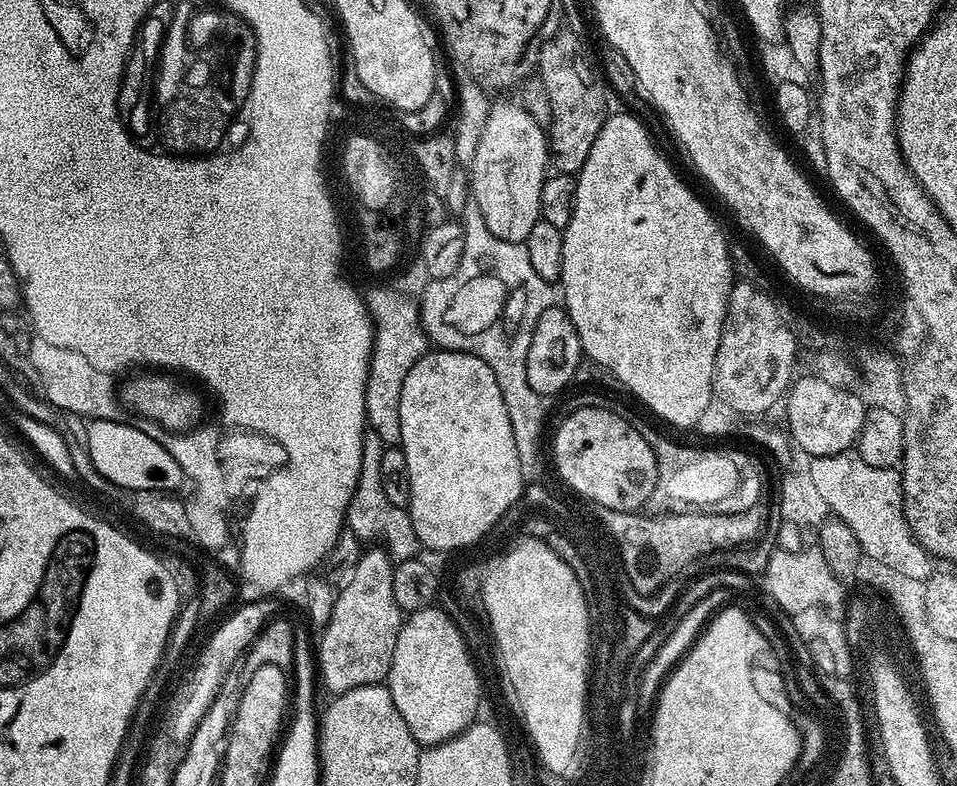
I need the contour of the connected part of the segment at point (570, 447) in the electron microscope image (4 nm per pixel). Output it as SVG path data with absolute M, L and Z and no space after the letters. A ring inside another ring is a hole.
M603 406L569 411L569 416L561 422L560 429L556 432L556 441L553 442L550 452L554 457L556 472L569 486L575 485L580 491L593 496L595 501L611 510L640 512L647 505L650 494L654 494L658 462L649 443L634 428L631 419L619 411L611 412L609 408Z

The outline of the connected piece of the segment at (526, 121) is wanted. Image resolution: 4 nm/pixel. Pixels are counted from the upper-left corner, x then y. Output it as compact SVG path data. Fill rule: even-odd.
M495 101L484 123L475 156L470 162L469 185L473 203L479 206L484 224L496 238L512 243L527 241L530 230L540 219L541 188L548 174L549 162L547 133L543 125L534 122L534 118L526 114L524 108Z

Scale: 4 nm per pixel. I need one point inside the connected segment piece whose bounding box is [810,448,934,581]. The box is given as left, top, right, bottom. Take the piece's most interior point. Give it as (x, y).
(869, 499)

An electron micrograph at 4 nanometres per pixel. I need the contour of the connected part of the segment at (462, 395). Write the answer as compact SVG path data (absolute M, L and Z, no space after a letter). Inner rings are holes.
M429 350L424 357L406 374L406 382L402 382L402 398L400 399L400 421L402 434L399 447L406 454L406 470L410 474L410 502L408 516L414 522L414 534L421 545L433 548L436 552L452 552L455 548L464 548L467 544L476 544L512 507L516 499L526 488L526 481L520 463L518 462L518 446L514 446L514 430L510 430L510 414L506 414L506 402L502 402L502 390L498 390L498 378L494 378L494 370L482 362L474 354L465 352L446 352L443 350Z

